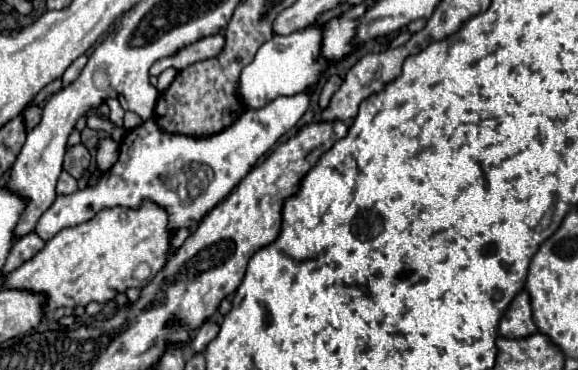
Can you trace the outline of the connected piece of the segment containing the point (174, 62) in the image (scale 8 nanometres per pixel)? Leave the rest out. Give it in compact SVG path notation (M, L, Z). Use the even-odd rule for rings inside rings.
M224 35L204 37L204 39L200 39L198 43L180 49L176 55L156 61L156 63L150 67L150 75L156 77L156 75L160 75L164 69L168 69L168 67L174 67L174 69L180 71L180 69L184 69L184 67L188 67L188 65L192 65L192 63L196 63L196 61L204 61L204 59L216 57L216 53L220 53L220 49L224 49Z

